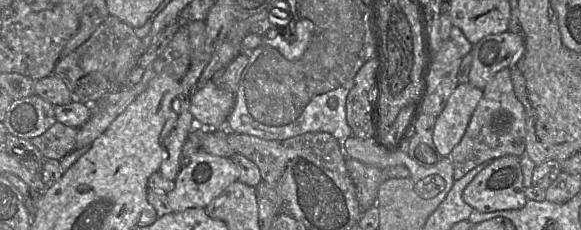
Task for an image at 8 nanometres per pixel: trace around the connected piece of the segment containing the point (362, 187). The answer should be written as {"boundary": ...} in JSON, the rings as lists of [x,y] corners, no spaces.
{"boundary":[[[346,158],[345,165],[356,189],[356,197],[361,212],[376,205],[379,186],[390,179],[407,178],[409,170],[403,165],[386,168],[364,164],[352,158]]]}

